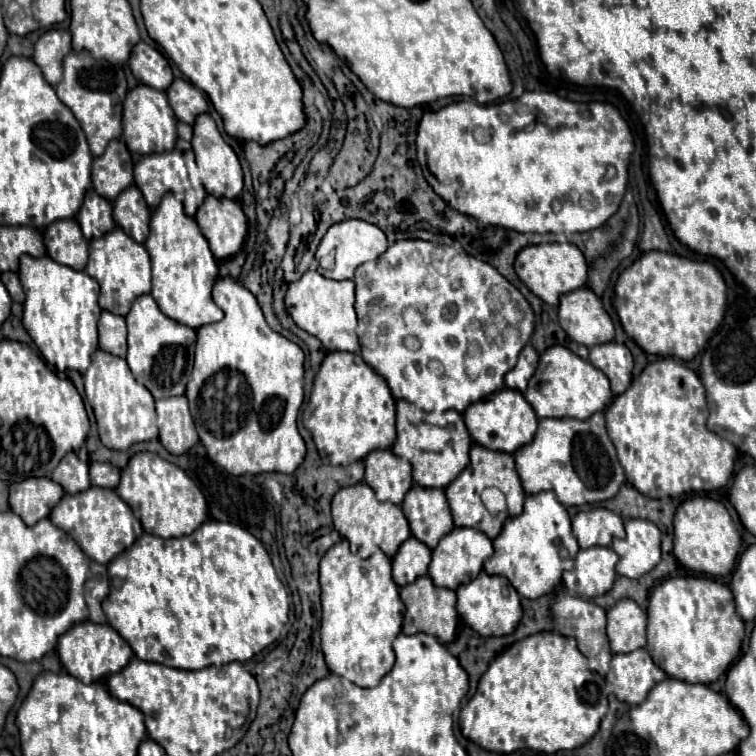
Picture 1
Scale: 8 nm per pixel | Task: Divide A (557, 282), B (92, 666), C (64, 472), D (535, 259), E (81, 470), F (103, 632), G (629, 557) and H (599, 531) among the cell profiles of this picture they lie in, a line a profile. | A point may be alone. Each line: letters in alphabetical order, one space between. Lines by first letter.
A D
B F
C E
G
H

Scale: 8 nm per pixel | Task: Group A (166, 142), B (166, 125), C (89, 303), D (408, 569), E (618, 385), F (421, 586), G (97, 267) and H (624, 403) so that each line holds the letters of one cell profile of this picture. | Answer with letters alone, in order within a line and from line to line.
A B
C
D
E
F
G
H

